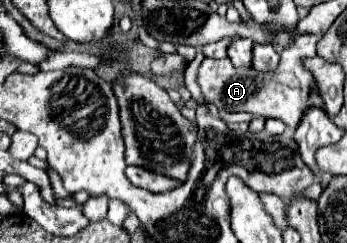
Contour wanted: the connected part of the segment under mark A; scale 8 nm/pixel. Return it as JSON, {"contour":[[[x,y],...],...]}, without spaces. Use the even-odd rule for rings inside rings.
{"contour":[[[297,36],[289,48],[283,48],[279,68],[271,74],[261,74],[251,68],[235,68],[229,58],[205,58],[197,70],[197,84],[201,86],[203,98],[209,106],[225,112],[249,112],[261,118],[277,118],[287,126],[295,128],[309,106],[323,106],[317,96],[313,76],[301,66],[301,58],[315,56],[317,36]]]}

